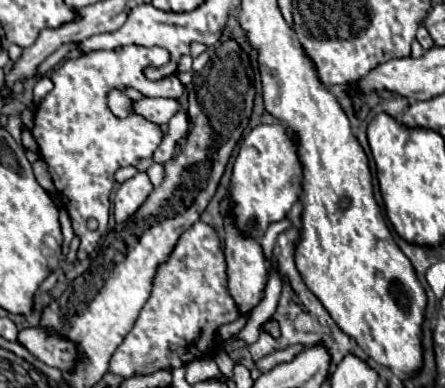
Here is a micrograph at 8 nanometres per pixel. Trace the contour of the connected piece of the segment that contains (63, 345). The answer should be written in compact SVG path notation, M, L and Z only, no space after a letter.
M25 328L19 332L19 342L33 354L39 356L45 364L51 364L63 372L71 370L75 360L79 358L75 344L67 338L55 336L55 332L47 332L41 328Z

